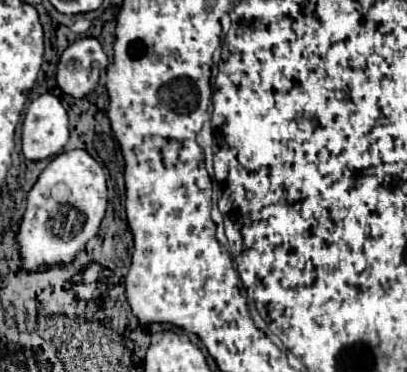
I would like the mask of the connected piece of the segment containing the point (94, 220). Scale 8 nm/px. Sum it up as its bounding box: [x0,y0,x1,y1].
[16,150,106,270]

